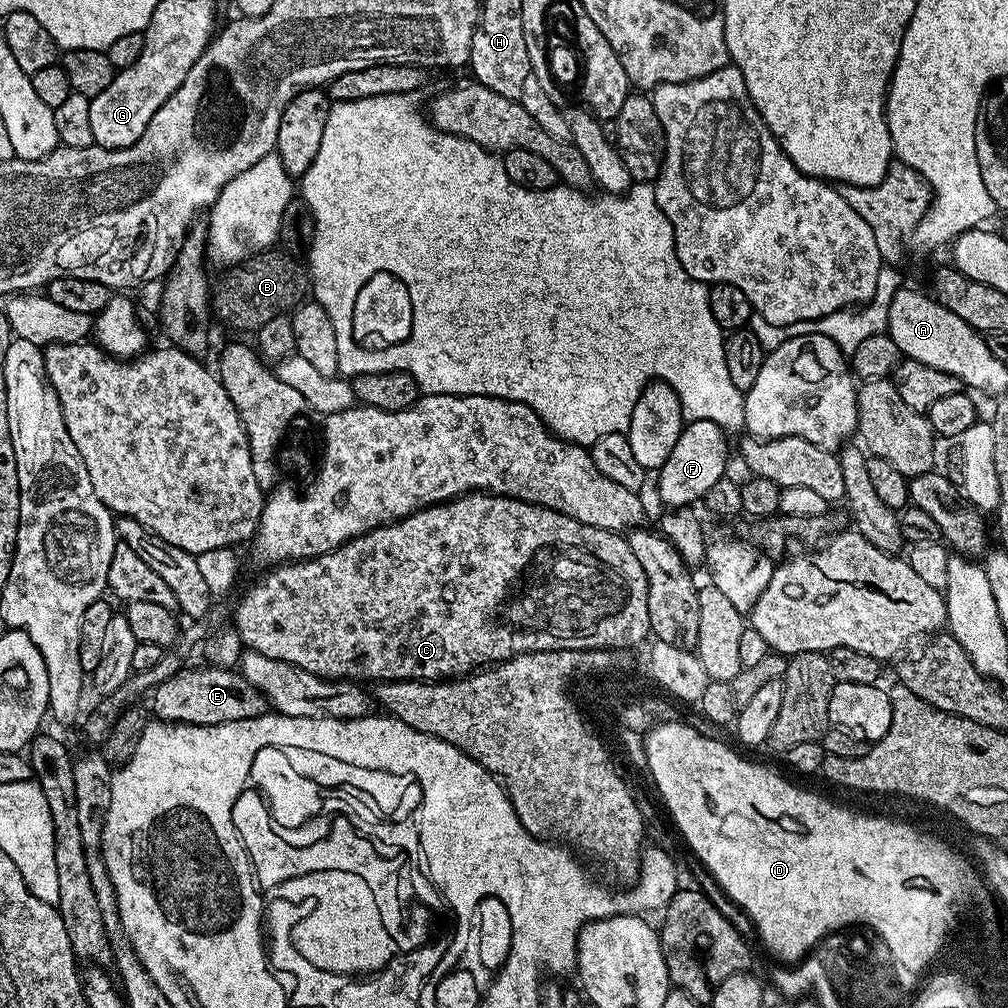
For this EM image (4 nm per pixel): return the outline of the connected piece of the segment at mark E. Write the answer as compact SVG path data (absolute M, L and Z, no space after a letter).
M185 666L173 677L156 686L151 693L151 711L161 720L173 724L197 724L214 726L222 722L242 722L258 718L269 711L270 705L264 693L259 692L243 671L231 668L191 668Z

